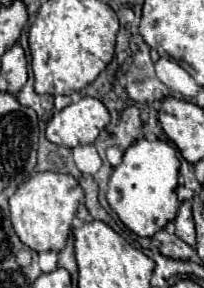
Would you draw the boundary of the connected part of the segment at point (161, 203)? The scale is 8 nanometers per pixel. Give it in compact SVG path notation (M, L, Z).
M136 141L124 153L122 163L114 169L108 183L108 203L120 217L120 221L140 237L152 237L168 221L174 221L180 207L176 197L178 187L178 167L176 149L164 141Z

